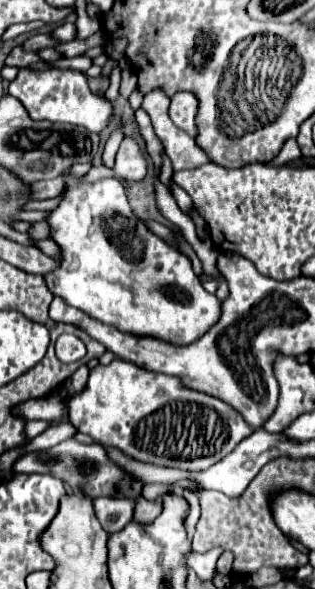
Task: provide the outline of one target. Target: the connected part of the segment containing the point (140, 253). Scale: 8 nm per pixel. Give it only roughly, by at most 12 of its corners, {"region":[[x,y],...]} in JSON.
{"region":[[116,177],[46,217],[54,297],[188,345],[220,317]]}

